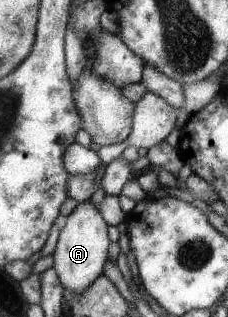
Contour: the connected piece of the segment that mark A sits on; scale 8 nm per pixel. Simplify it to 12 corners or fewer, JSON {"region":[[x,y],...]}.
{"region":[[89,199],[69,215],[53,265],[81,296],[104,274],[111,245]]}

